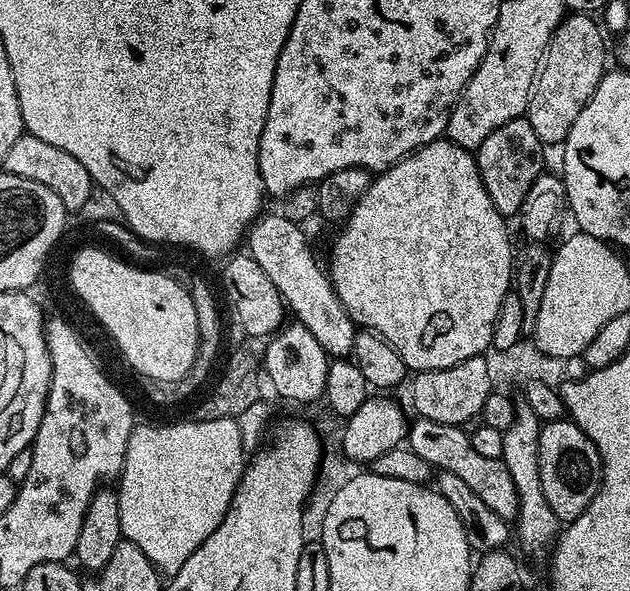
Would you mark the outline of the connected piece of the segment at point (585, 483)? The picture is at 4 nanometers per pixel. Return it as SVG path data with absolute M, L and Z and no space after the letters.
M569 418L552 420L542 425L540 434L540 482L544 486L544 498L552 506L552 514L560 522L569 522L580 518L588 510L588 502L596 498L600 486L604 483L602 459L596 446Z

